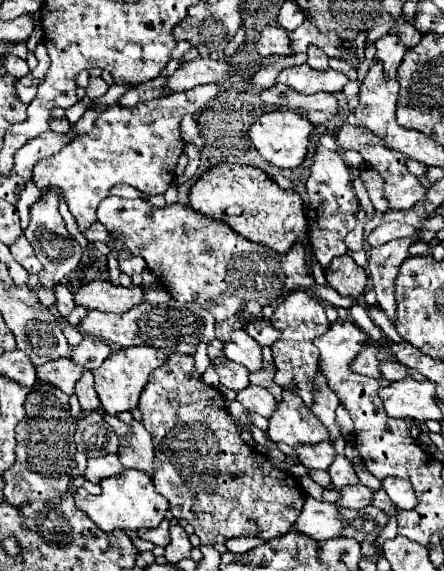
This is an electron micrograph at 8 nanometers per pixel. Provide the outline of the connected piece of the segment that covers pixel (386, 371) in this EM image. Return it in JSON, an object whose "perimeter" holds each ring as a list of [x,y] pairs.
{"perimeter":[[[391,360],[381,362],[379,370],[381,370],[381,376],[387,378],[387,380],[391,380],[391,382],[395,382],[395,380],[403,380],[403,378],[409,376],[407,366],[403,366],[401,362],[391,362]]]}

